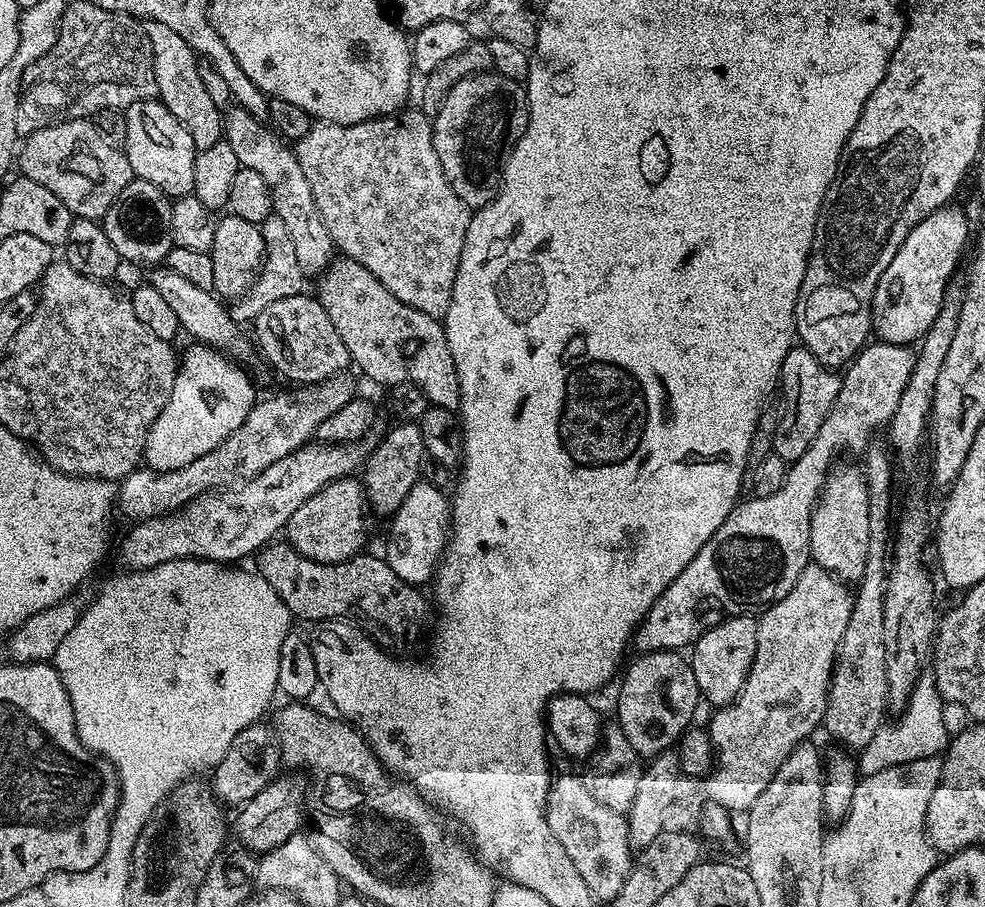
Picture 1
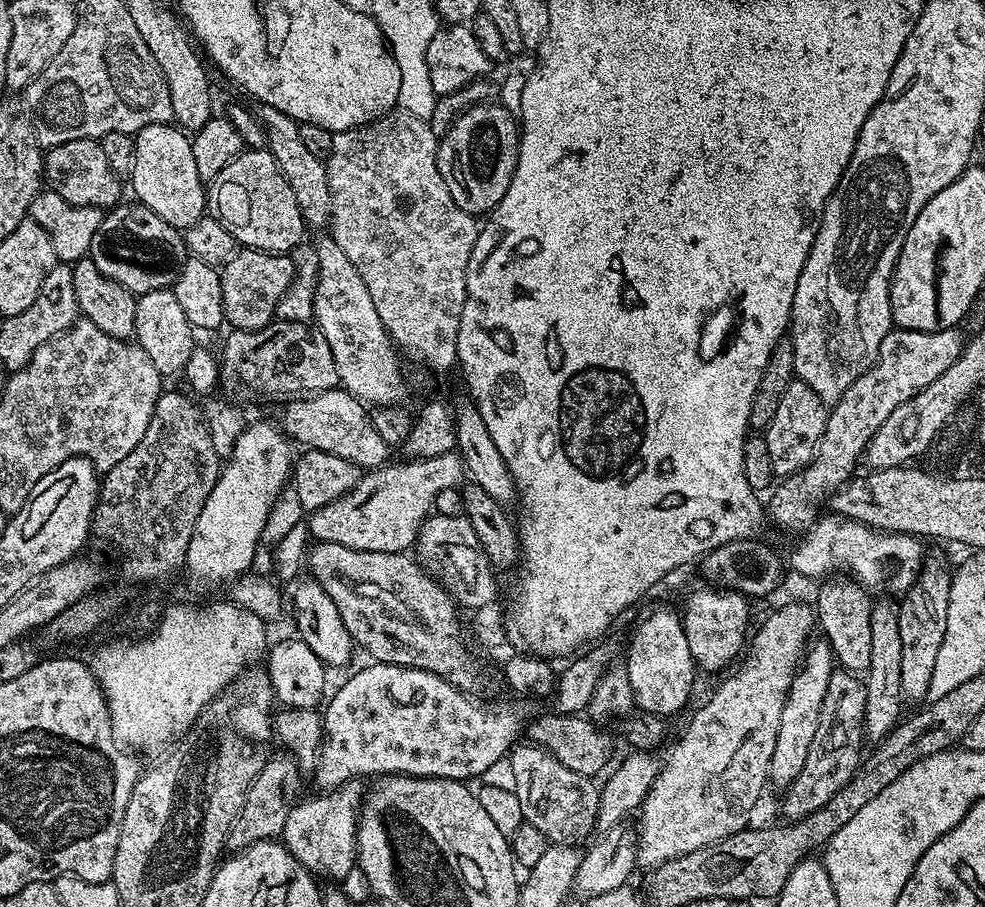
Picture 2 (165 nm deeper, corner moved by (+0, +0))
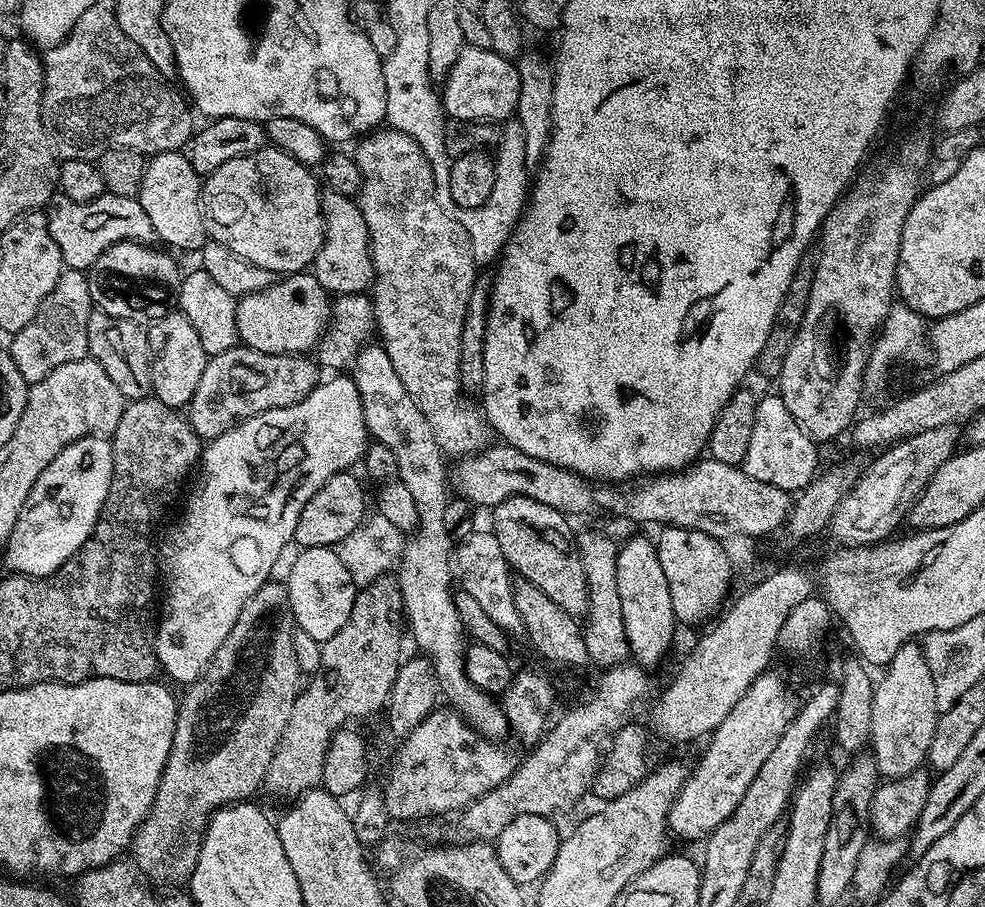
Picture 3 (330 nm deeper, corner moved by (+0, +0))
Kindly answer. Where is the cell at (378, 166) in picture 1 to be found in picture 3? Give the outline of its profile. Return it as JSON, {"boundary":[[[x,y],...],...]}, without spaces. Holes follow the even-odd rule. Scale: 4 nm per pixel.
{"boundary":[[[385,127],[383,130],[373,130],[367,133],[356,146],[357,148],[354,149],[356,165],[362,174],[362,186],[358,193],[358,203],[362,210],[362,218],[366,218],[366,230],[368,231],[368,241],[372,251],[373,278],[370,299],[372,301],[372,309],[376,315],[376,328],[378,329],[378,336],[381,336],[379,339],[382,341],[382,347],[386,350],[386,354],[390,354],[390,362],[394,362],[394,370],[398,370],[398,378],[402,378],[402,384],[406,386],[410,398],[414,398],[418,410],[422,410],[422,414],[426,414],[426,422],[430,422],[430,430],[434,430],[434,442],[438,442],[440,451],[444,453],[445,457],[463,458],[477,452],[483,452],[490,444],[490,439],[488,440],[488,436],[490,437],[490,425],[485,413],[481,409],[479,412],[468,401],[471,399],[465,395],[460,387],[462,322],[466,322],[470,294],[474,290],[478,279],[478,273],[476,273],[478,272],[478,266],[474,262],[474,254],[470,250],[470,238],[466,234],[466,230],[452,214],[442,210],[442,206],[438,206],[436,201],[436,183],[432,177],[432,171],[422,154],[422,150],[418,146],[418,142],[414,142],[414,138],[402,134],[397,128]]]}

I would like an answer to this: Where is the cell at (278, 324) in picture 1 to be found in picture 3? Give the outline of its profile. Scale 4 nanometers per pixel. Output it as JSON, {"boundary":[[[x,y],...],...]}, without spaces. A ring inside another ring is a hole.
{"boundary":[[[237,346],[217,356],[208,358],[206,370],[202,370],[202,378],[198,382],[198,390],[194,390],[192,403],[186,409],[188,423],[200,435],[201,441],[207,442],[226,434],[235,424],[248,420],[252,416],[262,414],[266,410],[278,410],[286,406],[294,406],[302,402],[317,386],[318,364],[307,355],[287,356],[286,354],[262,354],[253,348]]]}

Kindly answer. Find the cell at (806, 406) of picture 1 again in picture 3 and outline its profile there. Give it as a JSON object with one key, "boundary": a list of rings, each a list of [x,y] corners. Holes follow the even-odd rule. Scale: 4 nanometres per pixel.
{"boundary":[[[779,394],[761,395],[754,410],[754,430],[750,433],[750,446],[742,465],[744,472],[758,482],[778,486],[790,494],[799,493],[811,480],[816,479],[821,467],[816,453],[817,441],[804,433],[804,427],[786,410]]]}

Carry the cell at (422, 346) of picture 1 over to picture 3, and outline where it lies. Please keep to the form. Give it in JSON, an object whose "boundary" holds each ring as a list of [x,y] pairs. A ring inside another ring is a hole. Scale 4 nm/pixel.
{"boundary":[[[511,496],[491,509],[490,531],[498,538],[502,554],[508,559],[508,567],[525,580],[534,582],[556,602],[566,614],[580,618],[588,611],[586,574],[582,574],[582,562],[574,543],[574,531],[568,525],[569,517],[550,506],[542,506],[529,496]]]}

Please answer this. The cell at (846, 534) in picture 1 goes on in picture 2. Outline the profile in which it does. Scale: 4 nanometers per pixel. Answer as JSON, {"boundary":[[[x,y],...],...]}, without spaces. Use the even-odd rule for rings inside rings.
{"boundary":[[[832,578],[827,581],[825,588],[816,592],[816,604],[814,603],[814,616],[818,621],[818,628],[822,631],[823,639],[832,647],[835,663],[845,672],[853,674],[867,673],[870,666],[870,618],[872,617],[873,601],[869,593],[859,584],[848,578]]]}

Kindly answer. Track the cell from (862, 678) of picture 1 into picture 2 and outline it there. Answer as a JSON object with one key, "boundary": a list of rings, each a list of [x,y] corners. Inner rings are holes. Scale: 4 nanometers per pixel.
{"boundary":[[[843,670],[833,671],[830,686],[826,686],[826,699],[822,702],[822,714],[818,718],[818,731],[810,750],[806,754],[806,766],[793,784],[783,793],[784,801],[780,812],[785,821],[795,822],[814,814],[814,810],[824,808],[846,782],[855,774],[862,763],[860,744],[865,743],[864,715],[866,714],[866,690],[859,675]]]}

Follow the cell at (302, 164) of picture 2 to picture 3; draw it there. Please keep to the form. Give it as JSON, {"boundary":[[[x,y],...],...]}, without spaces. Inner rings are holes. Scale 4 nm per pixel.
{"boundary":[[[328,190],[321,195],[320,205],[324,219],[324,241],[310,265],[311,271],[329,294],[354,296],[367,293],[372,287],[372,251],[366,218],[362,218],[359,203],[346,194]]]}

